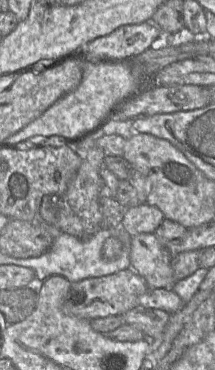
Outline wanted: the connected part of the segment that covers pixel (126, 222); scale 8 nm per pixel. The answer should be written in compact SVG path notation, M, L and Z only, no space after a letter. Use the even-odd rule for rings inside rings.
M148 203L133 204L125 207L122 227L131 235L154 233L165 219L163 212Z

